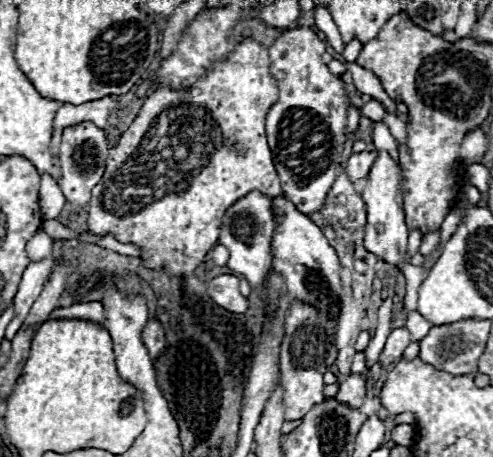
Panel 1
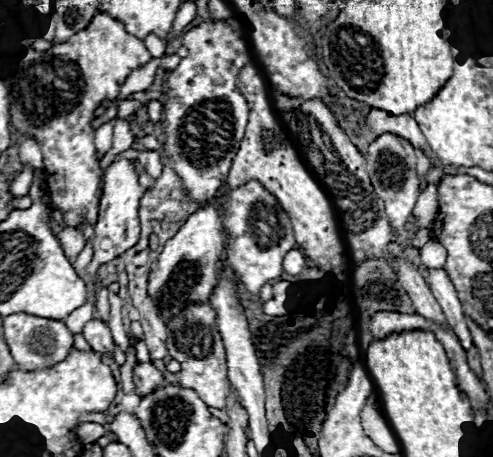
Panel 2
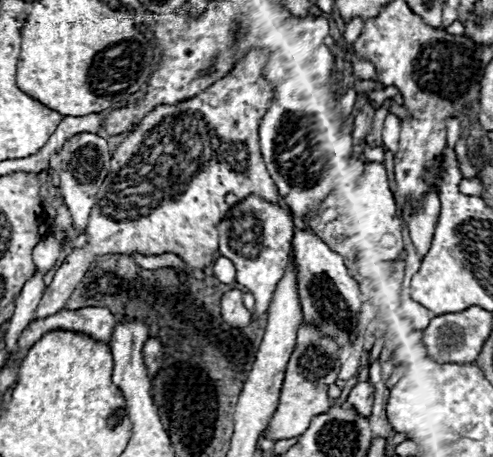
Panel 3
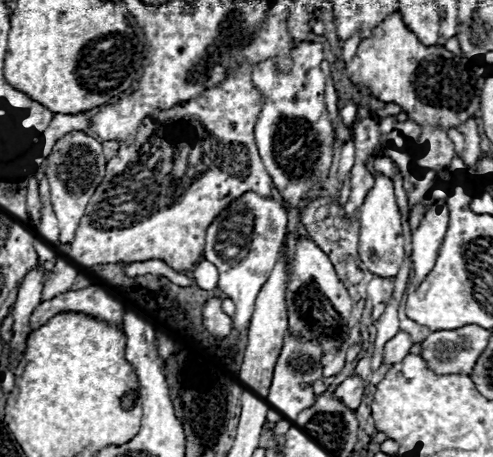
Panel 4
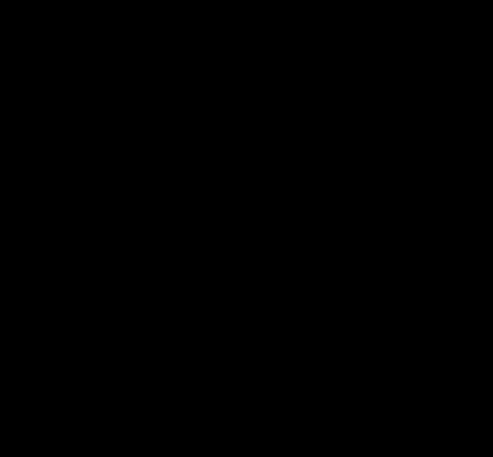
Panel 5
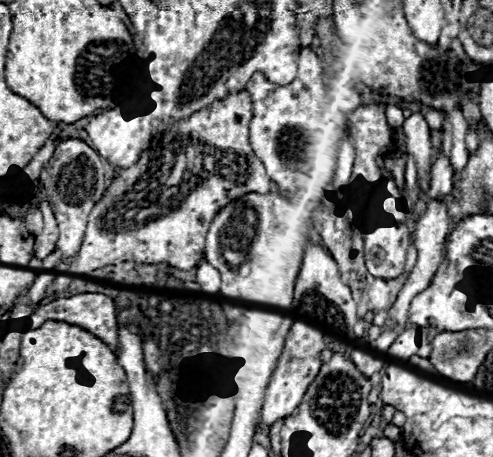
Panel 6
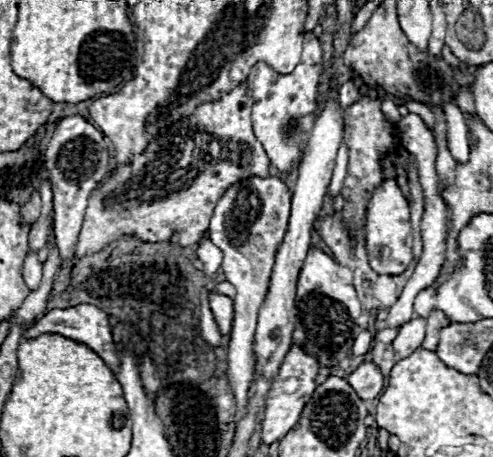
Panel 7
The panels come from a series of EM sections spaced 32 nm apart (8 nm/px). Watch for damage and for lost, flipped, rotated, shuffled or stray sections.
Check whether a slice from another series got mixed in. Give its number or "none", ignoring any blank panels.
none

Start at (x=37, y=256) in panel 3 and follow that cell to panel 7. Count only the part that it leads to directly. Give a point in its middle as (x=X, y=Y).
(x=32, y=271)

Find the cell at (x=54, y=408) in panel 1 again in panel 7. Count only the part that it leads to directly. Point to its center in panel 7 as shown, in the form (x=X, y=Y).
(x=59, y=422)

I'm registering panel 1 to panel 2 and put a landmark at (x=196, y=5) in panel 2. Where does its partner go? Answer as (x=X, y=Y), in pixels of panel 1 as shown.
(x=315, y=14)

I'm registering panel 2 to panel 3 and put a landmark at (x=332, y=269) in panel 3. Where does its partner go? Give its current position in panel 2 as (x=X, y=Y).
(x=174, y=255)

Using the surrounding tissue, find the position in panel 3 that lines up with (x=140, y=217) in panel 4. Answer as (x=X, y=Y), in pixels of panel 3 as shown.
(x=148, y=208)

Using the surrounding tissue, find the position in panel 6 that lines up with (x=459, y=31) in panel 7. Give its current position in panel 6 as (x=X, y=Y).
(x=471, y=29)

